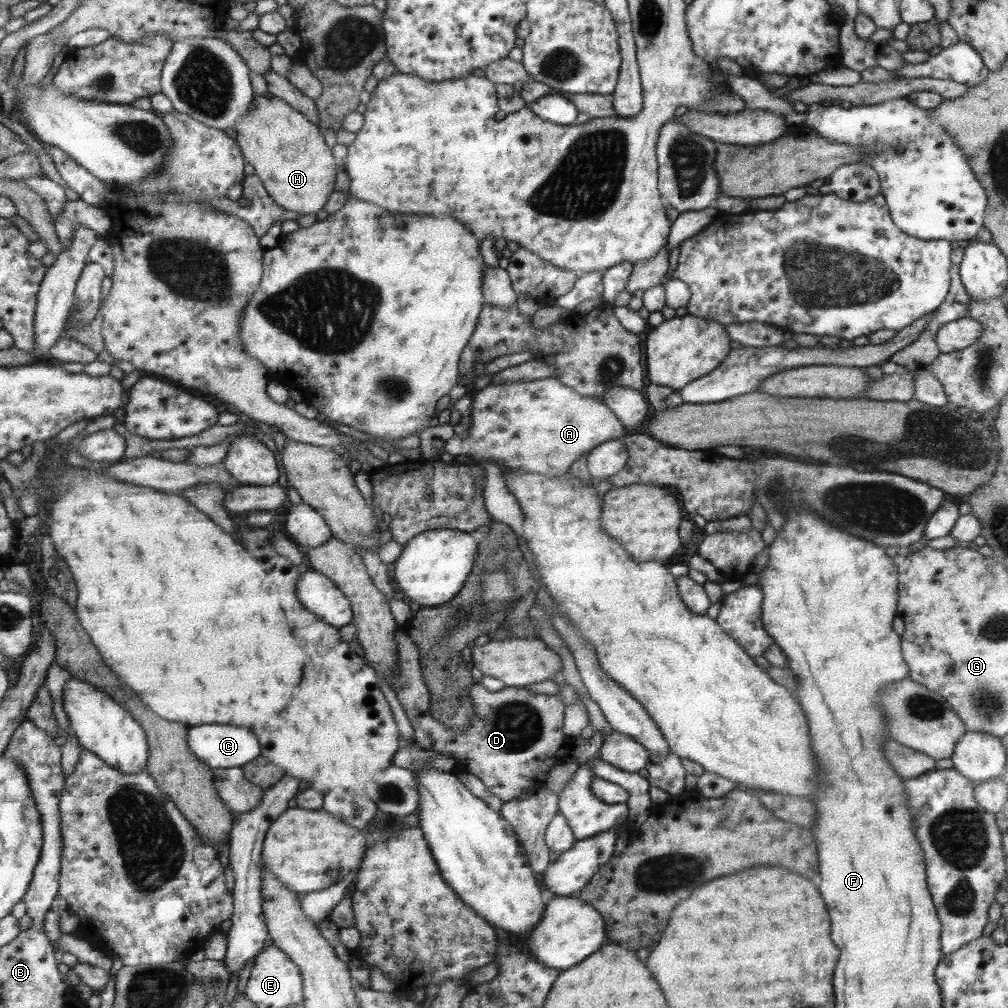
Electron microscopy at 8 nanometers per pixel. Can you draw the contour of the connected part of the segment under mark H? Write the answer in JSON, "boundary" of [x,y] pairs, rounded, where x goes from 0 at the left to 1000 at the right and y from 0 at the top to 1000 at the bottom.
{"boundary":[[[263,90],[251,93],[245,109],[232,125],[234,136],[240,148],[241,157],[251,166],[251,173],[257,176],[267,196],[283,208],[295,210],[297,213],[316,210],[324,200],[324,195],[331,189],[335,165],[328,154],[328,148],[320,141],[318,129],[298,110],[281,101],[271,93]]]}

